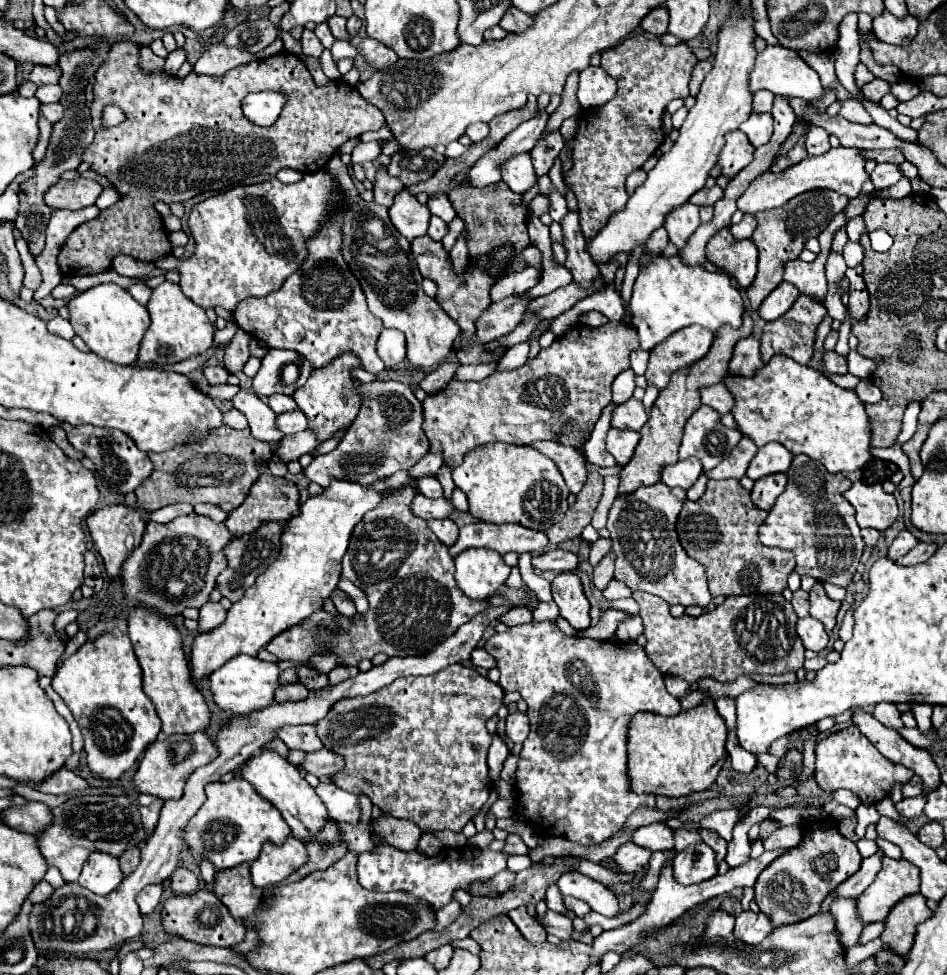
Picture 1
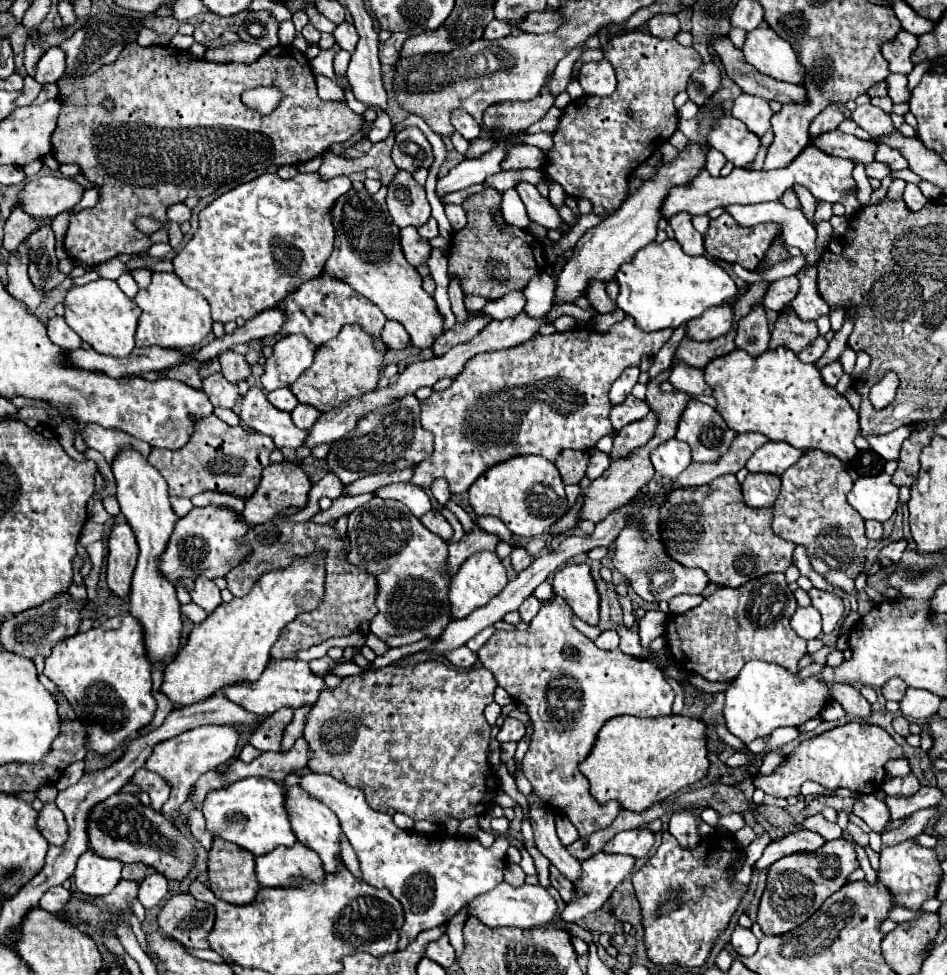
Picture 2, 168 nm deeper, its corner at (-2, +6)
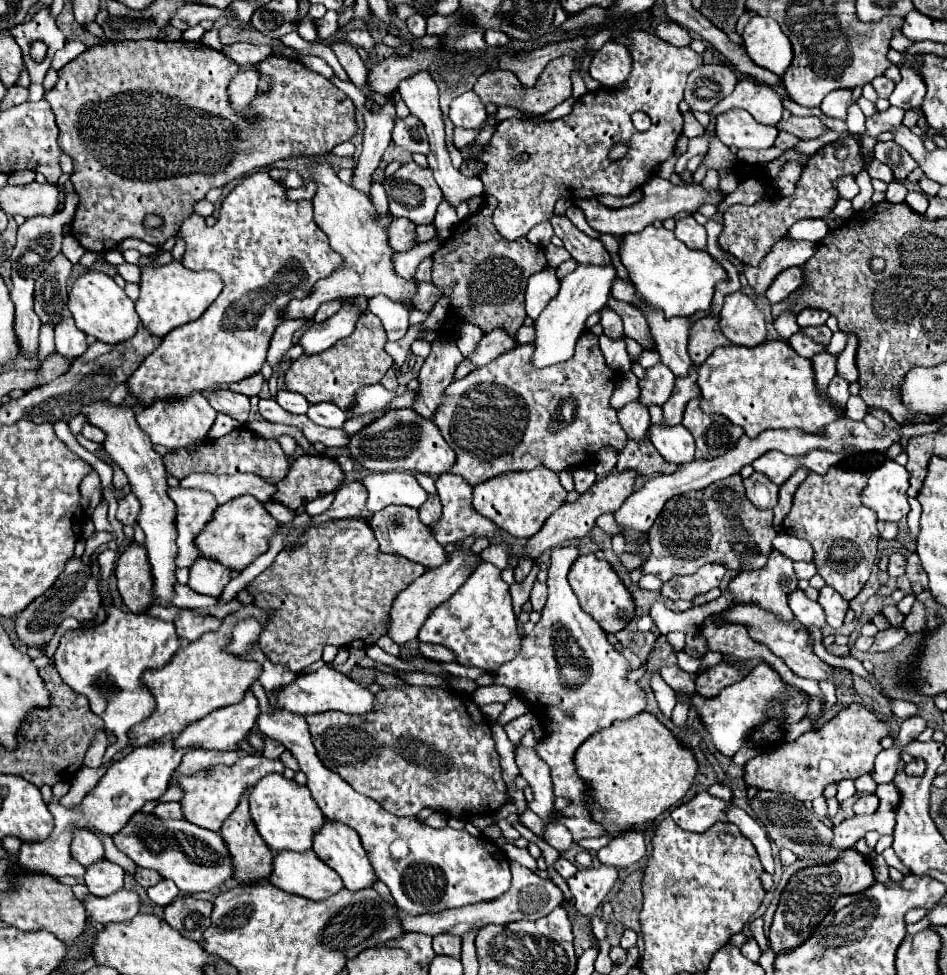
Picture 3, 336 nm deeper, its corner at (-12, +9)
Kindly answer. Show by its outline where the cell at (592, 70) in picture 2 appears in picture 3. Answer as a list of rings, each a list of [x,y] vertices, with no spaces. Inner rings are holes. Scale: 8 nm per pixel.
[[[606,42],[602,50],[598,50],[592,58],[590,76],[598,80],[602,86],[616,88],[626,80],[630,66],[632,60],[626,46],[618,42]]]

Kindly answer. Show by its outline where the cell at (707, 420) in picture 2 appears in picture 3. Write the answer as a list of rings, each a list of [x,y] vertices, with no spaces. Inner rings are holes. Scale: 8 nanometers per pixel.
[[[698,396],[686,404],[682,426],[686,426],[696,440],[696,458],[716,458],[736,446],[744,430],[722,414],[704,414],[700,400]]]

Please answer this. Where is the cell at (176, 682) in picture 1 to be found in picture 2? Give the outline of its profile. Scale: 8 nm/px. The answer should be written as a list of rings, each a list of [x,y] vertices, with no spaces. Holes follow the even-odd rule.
[[[122,451],[122,455],[118,455],[118,459],[114,459],[112,463],[112,473],[116,477],[116,487],[118,487],[116,499],[120,503],[122,515],[126,517],[126,523],[130,523],[140,547],[140,557],[132,577],[132,591],[128,601],[130,613],[144,625],[146,647],[152,665],[156,663],[168,665],[180,649],[182,613],[174,585],[160,573],[160,555],[164,553],[170,541],[178,515],[174,513],[168,501],[168,485],[164,477],[136,451]]]

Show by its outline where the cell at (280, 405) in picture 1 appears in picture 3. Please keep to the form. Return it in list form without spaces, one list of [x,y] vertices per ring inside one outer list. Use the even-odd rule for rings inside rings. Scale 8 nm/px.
[[[280,390],[276,394],[276,402],[292,414],[306,414],[306,410],[308,410],[308,400],[302,394],[296,394],[290,390]]]

